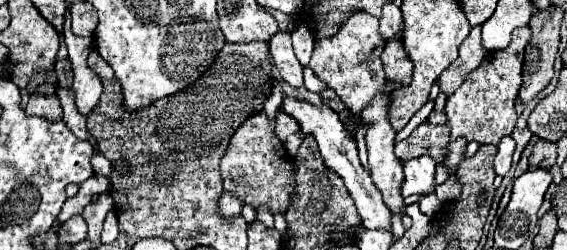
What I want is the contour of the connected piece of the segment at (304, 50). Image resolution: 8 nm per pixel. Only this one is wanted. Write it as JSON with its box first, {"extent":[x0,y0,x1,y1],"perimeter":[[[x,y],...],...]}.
{"extent":[291,21,313,65],"perimeter":[[[295,21],[295,29],[291,31],[291,39],[293,39],[293,49],[295,49],[295,57],[299,59],[301,65],[309,63],[311,51],[313,51],[313,37],[309,29],[297,29],[297,21]]]}

